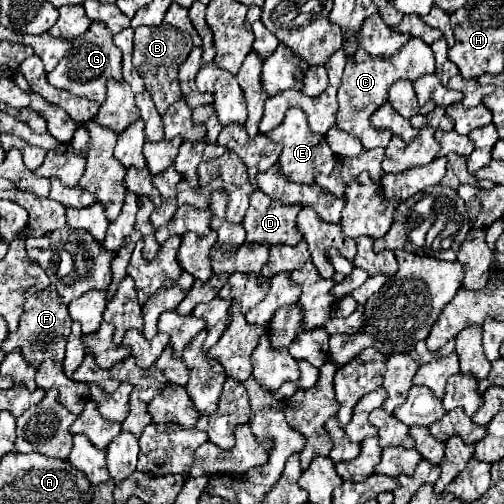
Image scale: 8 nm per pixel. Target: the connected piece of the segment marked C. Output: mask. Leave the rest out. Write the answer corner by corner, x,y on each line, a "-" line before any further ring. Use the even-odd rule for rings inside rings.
410,38
394,56
370,56
368,52
358,50
352,58
348,58
342,86
338,90
340,108
338,108
336,126
340,126
344,132
354,134
366,150
378,148
378,146
386,148
392,138
392,132
382,130
382,128
374,128
370,124
372,112
376,112
376,108
380,108
386,102
388,88
396,80
414,82
416,78
420,78
424,74
434,74
434,52
422,38

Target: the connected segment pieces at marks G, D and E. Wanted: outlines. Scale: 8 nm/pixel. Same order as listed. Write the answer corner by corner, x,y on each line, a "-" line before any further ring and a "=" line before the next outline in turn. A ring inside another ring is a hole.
92,22
84,34
72,38
70,42
72,42
72,48
68,56
64,56
64,60
60,60
60,64
46,76
48,82
54,88
68,90
76,96
88,96
90,100
96,100
98,104
102,104
106,96
108,78
122,80
122,72
120,72
122,52
112,44
112,34
108,32
104,22
=
254,192
250,196
250,206
242,220
246,228
246,242
254,244
298,244
302,240
296,228
296,216
300,204
282,204
266,196
264,192
=
290,108
286,112
286,118
284,122
274,128
270,134
268,134
270,140
276,140
282,144
282,154
278,158
280,166
282,166
282,172
288,180
292,182
298,182
298,184
312,184
316,174
328,174
332,172
334,168
334,162
336,162
336,154
330,150
328,142
324,136
318,136
310,130
308,126
308,120
306,120
306,114
300,110
300,108

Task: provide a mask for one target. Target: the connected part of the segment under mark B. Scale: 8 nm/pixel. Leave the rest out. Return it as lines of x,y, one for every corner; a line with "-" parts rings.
170,24
160,26
140,26
134,30
134,66
138,66
138,72
144,80
146,90
150,92
156,108
160,114
166,112
170,104
182,98
180,82
178,82
178,68
188,58
190,50
194,48
192,36
188,32
182,32

